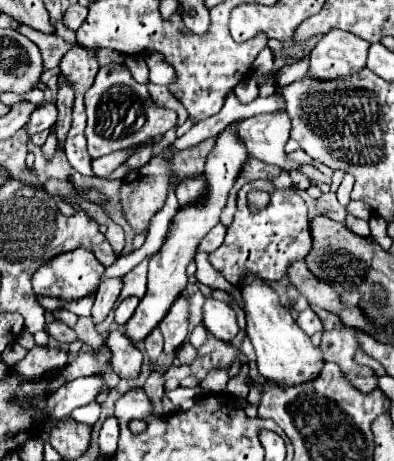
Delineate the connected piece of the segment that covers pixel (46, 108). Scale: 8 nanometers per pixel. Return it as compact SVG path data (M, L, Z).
M45 103L45 105L37 107L31 113L31 117L27 121L27 133L35 135L35 133L39 133L43 129L51 129L55 125L55 121L57 121L57 107L55 107L55 103Z

